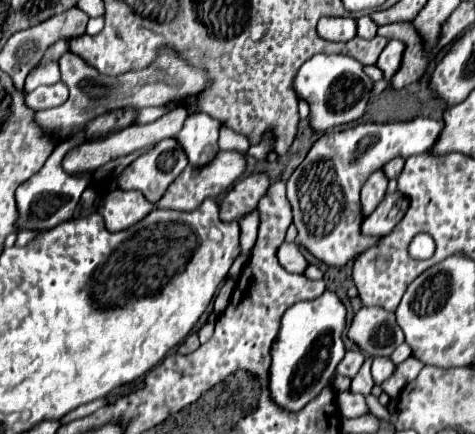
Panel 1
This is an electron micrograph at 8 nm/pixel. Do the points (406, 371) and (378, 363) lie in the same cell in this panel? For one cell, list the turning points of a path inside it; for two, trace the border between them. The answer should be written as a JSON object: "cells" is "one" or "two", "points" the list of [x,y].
{"cells":"two","points":[[381,385],[385,380],[387,380],[387,378],[389,378],[389,376],[391,376],[391,374],[393,374],[396,365]]}

